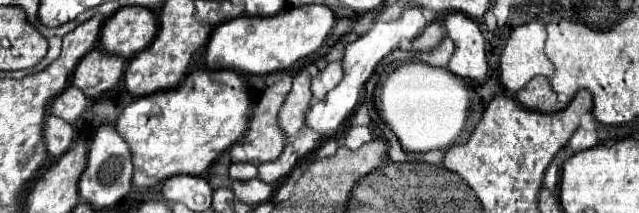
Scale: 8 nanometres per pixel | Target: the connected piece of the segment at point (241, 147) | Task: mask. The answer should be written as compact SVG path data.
M283 75L281 81L277 81L275 85L267 87L251 115L251 121L249 121L249 129L247 133L229 149L231 153L231 161L233 163L251 163L251 165L261 165L261 163L267 163L267 161L273 161L277 155L283 153L283 147L287 145L287 139L279 127L279 107L283 107L285 103L285 97L287 93L291 91L291 85L293 85L293 77L291 75Z

